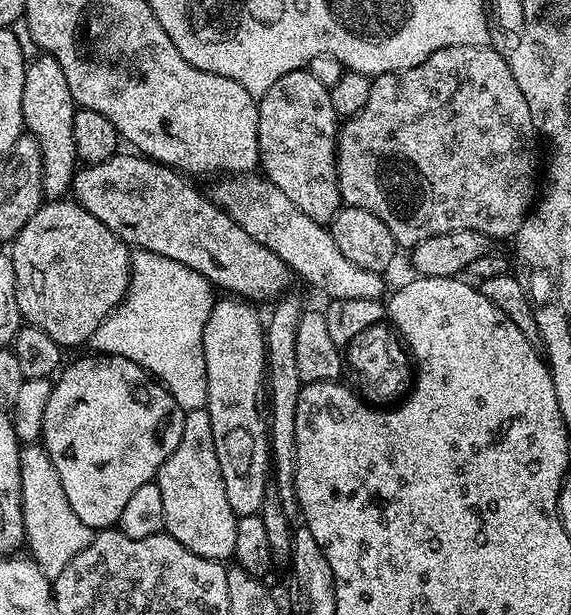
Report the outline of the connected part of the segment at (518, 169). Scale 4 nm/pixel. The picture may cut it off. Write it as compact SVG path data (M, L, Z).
M488 44L478 46L446 46L426 62L408 68L405 72L383 72L375 77L370 86L370 98L358 114L347 117L339 125L336 137L336 173L338 174L338 190L341 201L347 207L370 210L370 214L382 218L390 234L394 234L397 245L401 249L410 250L418 242L426 242L426 238L434 238L434 234L450 234L454 230L474 230L493 241L515 237L522 222L533 211L536 196L536 175L541 175L542 160L536 153L538 133L530 118L530 106L526 106L526 98L522 98L522 90L518 90L518 82L514 82L514 74L510 74L510 66L506 58Z

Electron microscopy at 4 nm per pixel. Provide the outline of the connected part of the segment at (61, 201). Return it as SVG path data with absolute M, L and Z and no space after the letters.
M52 198L40 205L40 209L22 226L15 240L10 244L10 255L16 275L16 297L18 310L24 324L38 326L50 334L61 349L87 345L94 330L118 307L128 295L128 283L132 277L132 252L129 245L119 240L113 232L90 210L83 208L72 198Z

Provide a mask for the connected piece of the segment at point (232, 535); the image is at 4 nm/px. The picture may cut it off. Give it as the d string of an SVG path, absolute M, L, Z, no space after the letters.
M207 408L185 412L182 422L182 438L178 438L178 446L162 462L156 472L155 481L158 490L162 490L162 514L164 515L164 532L172 536L190 554L198 554L198 558L231 561L234 557L234 541L236 538L237 515L230 510L230 501L226 498L226 482L222 482L222 466L218 466L218 450L214 450L214 430L210 427L210 414Z

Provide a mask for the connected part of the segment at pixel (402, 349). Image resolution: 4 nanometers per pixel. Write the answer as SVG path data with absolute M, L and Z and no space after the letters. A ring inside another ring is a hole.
M383 323L370 326L370 330L362 330L362 334L357 334L346 349L346 368L356 379L355 391L373 406L388 406L399 401L414 380L414 364L409 349L405 341L388 327L387 323Z

